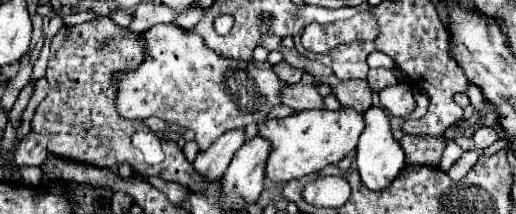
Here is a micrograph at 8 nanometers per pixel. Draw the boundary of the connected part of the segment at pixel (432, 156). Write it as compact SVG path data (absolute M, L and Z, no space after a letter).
M403 135L399 141L405 151L405 161L411 165L431 165L439 167L441 155L447 147L447 137L413 137L413 135Z

